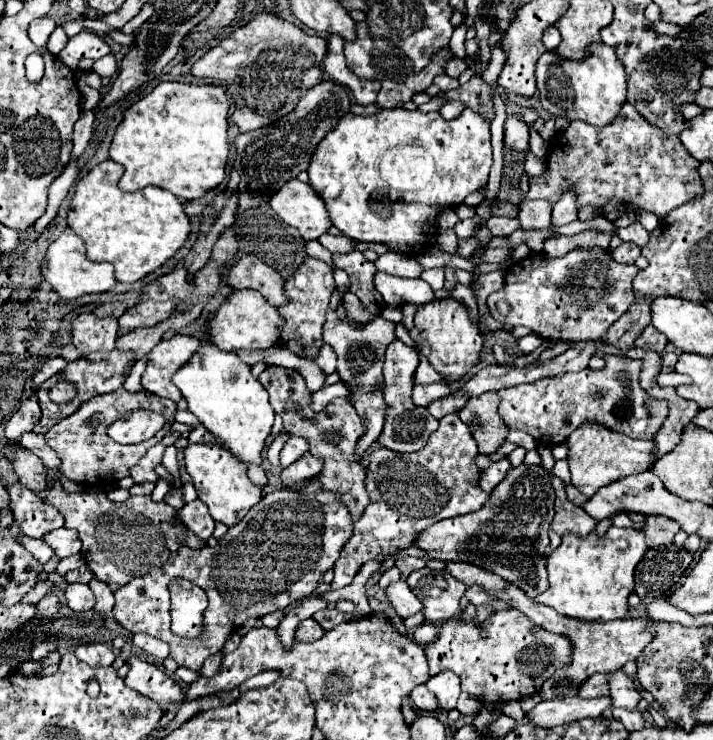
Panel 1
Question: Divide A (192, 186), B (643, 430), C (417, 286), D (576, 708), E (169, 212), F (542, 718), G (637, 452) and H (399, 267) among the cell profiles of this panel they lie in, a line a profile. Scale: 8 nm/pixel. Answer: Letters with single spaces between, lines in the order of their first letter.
A
B
C
D F
E
G
H

